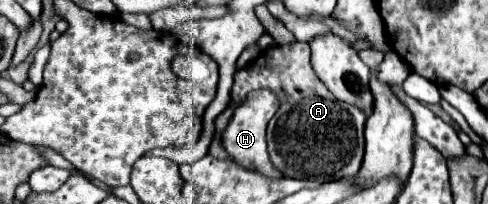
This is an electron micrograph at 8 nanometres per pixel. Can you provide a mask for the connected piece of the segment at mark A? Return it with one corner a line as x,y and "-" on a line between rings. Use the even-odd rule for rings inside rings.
294,41
292,45
272,45
264,49
248,67
236,71
230,93
232,105
218,115
216,131
224,131
236,103
240,105
246,93
256,89
270,89
280,99
280,109
268,123
268,153
276,169
280,169
286,177
310,179
318,183
358,173
364,157
366,113
338,101
316,77
310,63
308,43

